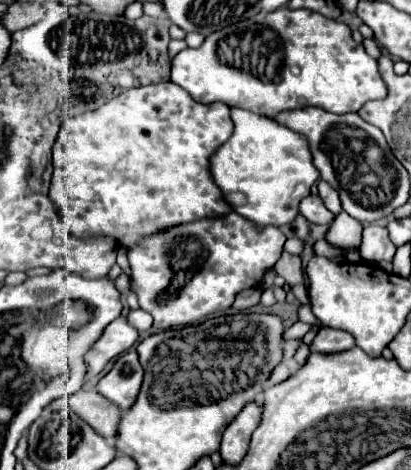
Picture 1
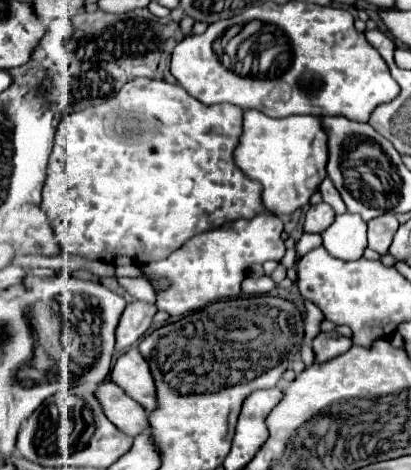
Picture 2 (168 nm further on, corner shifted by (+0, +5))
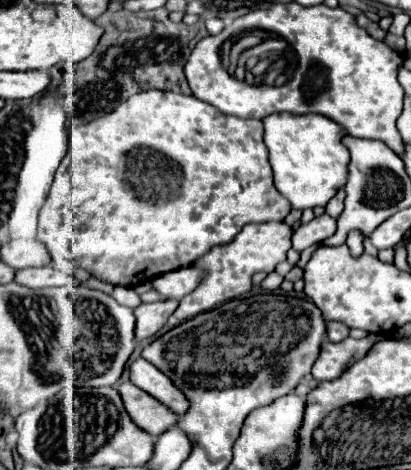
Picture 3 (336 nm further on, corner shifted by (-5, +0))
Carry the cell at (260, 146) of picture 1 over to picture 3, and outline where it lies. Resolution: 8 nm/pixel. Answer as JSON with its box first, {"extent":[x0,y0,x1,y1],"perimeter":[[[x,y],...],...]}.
{"extent":[264,112,350,210],"perimeter":[[[288,112],[272,114],[266,116],[264,120],[264,142],[270,150],[270,164],[274,170],[274,186],[278,192],[290,200],[292,208],[304,210],[304,208],[316,208],[316,206],[326,206],[328,200],[338,192],[348,178],[348,160],[350,152],[342,144],[342,138],[348,134],[340,124],[328,120],[326,116],[320,114],[308,114],[308,116],[292,116]]]}

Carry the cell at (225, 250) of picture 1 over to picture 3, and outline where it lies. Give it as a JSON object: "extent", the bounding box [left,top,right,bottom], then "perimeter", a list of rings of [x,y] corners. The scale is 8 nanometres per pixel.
{"extent":[174,222,294,322],"perimeter":[[[286,222],[246,224],[242,228],[242,232],[230,244],[216,246],[206,256],[198,258],[194,262],[194,266],[202,268],[206,272],[206,276],[194,292],[190,292],[188,296],[184,296],[180,300],[180,306],[174,312],[174,316],[180,322],[186,322],[188,318],[198,316],[200,312],[208,312],[208,310],[212,310],[212,308],[216,308],[228,300],[234,300],[234,298],[248,294],[252,288],[252,282],[250,282],[252,274],[256,274],[256,272],[268,274],[276,268],[276,264],[286,260],[286,252],[290,250],[290,236],[292,234],[294,234],[294,230]]]}

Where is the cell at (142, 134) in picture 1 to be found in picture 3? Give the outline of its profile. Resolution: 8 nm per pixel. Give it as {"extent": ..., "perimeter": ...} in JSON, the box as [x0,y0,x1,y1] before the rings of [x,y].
{"extent":[38,90,290,288],"perimeter":[[[146,90],[140,94],[130,96],[124,104],[120,104],[108,116],[96,118],[82,126],[72,126],[70,130],[70,162],[62,162],[52,190],[40,210],[38,220],[38,240],[48,246],[52,254],[62,254],[70,260],[74,268],[82,268],[90,272],[90,276],[114,284],[134,288],[142,282],[154,280],[160,274],[172,272],[182,266],[194,264],[200,256],[210,252],[214,246],[230,244],[232,238],[250,222],[270,222],[270,220],[284,220],[290,212],[288,200],[276,190],[272,182],[272,168],[268,162],[268,148],[264,144],[264,124],[262,120],[244,120],[236,116],[226,116],[218,112],[212,104],[198,100],[196,96],[184,96],[176,92],[160,92],[160,90]]]}

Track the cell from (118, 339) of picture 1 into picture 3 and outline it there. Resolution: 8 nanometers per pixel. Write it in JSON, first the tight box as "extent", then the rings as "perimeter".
{"extent":[134,300,178,340],"perimeter":[[[164,300],[164,302],[152,302],[152,304],[142,304],[134,310],[136,314],[136,340],[144,340],[154,336],[166,320],[174,314],[178,308],[176,300]]]}

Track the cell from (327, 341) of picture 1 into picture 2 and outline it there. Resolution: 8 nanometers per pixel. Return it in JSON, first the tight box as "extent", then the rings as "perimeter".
{"extent":[311,331,353,363],"perimeter":[[[331,331],[331,333],[319,333],[319,335],[313,339],[313,343],[311,343],[311,347],[313,347],[315,357],[317,357],[319,363],[329,361],[329,359],[333,359],[333,357],[337,357],[337,355],[349,351],[351,345],[353,345],[353,343],[351,343],[349,337],[337,335],[335,331]]]}

